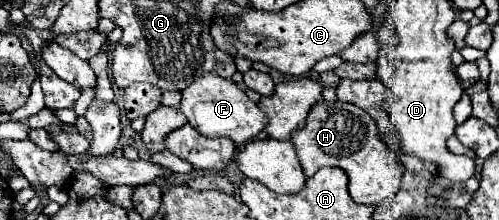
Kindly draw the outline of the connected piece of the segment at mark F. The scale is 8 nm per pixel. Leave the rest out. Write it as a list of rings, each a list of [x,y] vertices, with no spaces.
[[[207,72],[189,84],[181,94],[183,98],[179,110],[203,136],[229,136],[235,144],[241,144],[259,134],[267,124],[267,116],[261,112],[261,108],[249,100],[249,96],[233,80]]]

